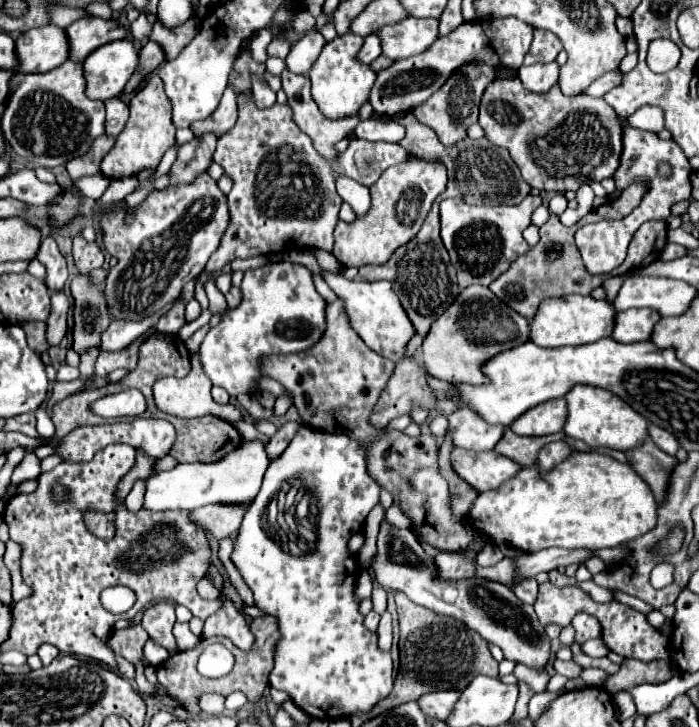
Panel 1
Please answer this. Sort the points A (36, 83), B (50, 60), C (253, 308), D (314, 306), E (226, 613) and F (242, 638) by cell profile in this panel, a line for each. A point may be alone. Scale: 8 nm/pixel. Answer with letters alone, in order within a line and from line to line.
A
B
C D
E F

